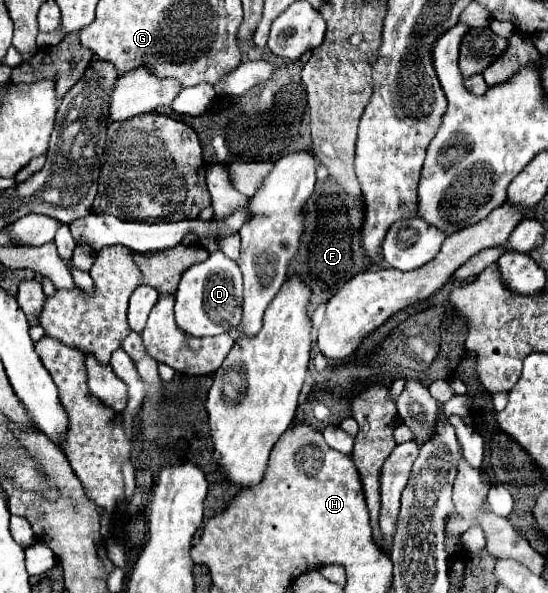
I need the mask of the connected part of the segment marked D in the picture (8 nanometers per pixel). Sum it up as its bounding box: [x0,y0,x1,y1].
[175,251,243,337]

